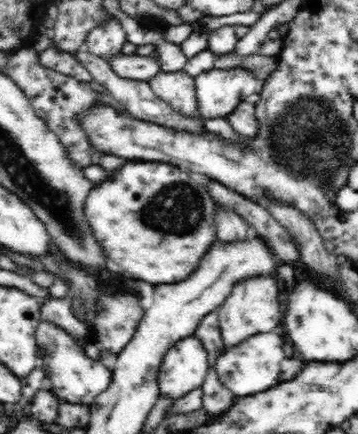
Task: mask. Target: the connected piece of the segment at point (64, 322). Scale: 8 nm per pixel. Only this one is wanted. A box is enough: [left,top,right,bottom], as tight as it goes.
[40,295,89,341]

